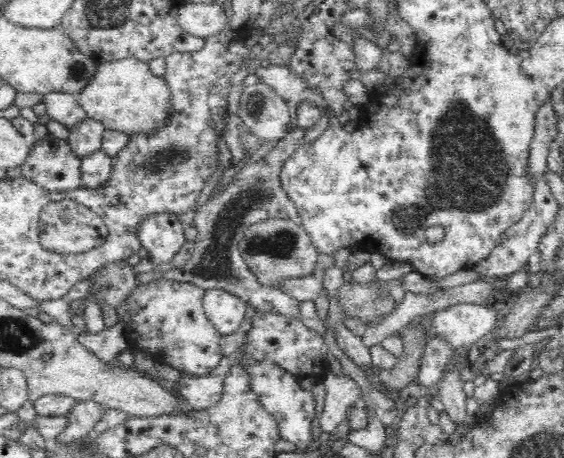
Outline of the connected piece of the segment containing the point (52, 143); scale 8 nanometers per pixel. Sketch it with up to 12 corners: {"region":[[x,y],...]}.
{"region":[[68,138],[31,145],[21,174],[51,193],[82,187]]}

